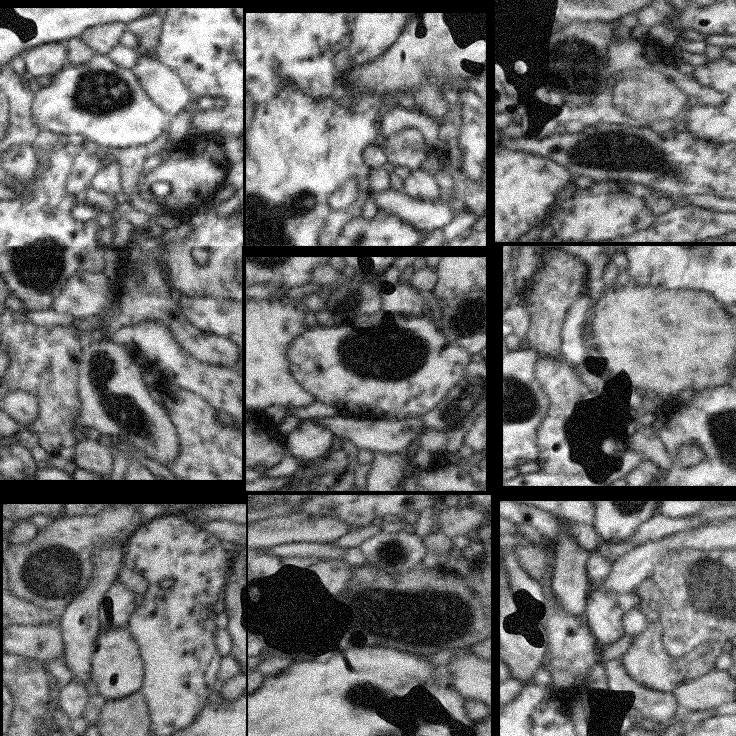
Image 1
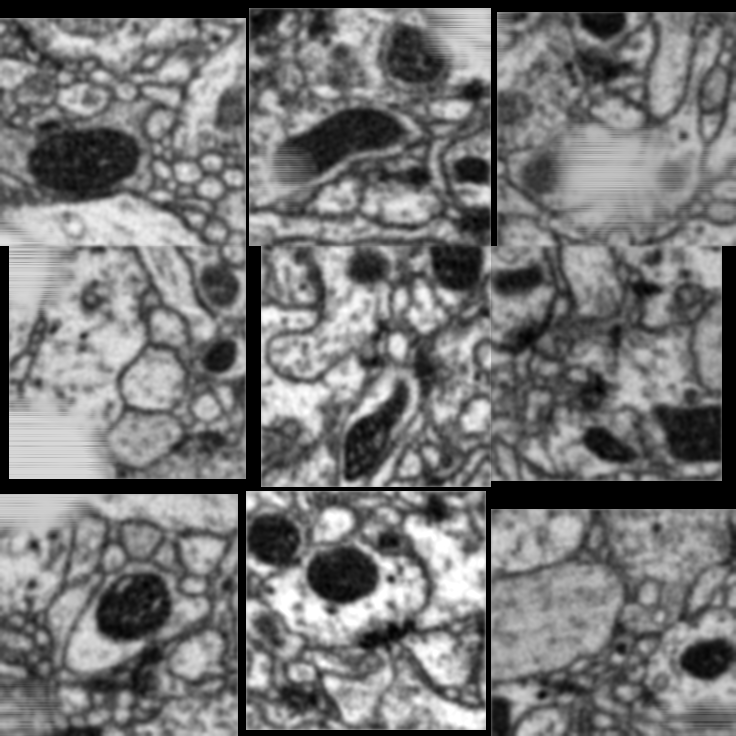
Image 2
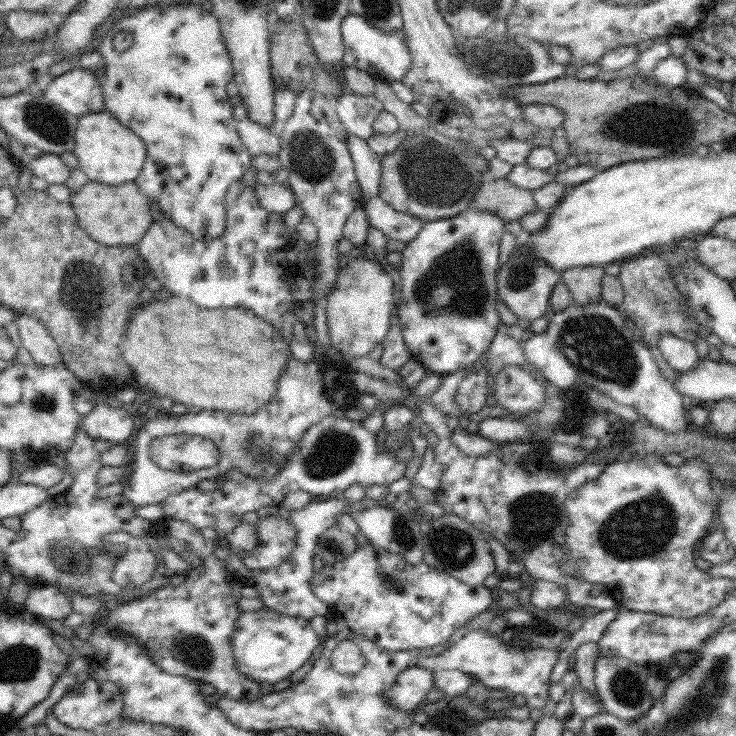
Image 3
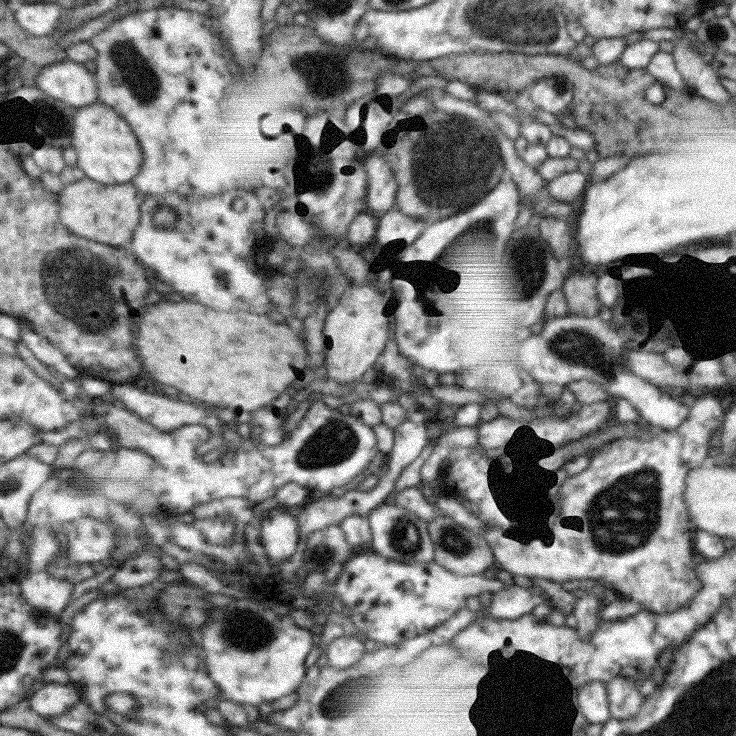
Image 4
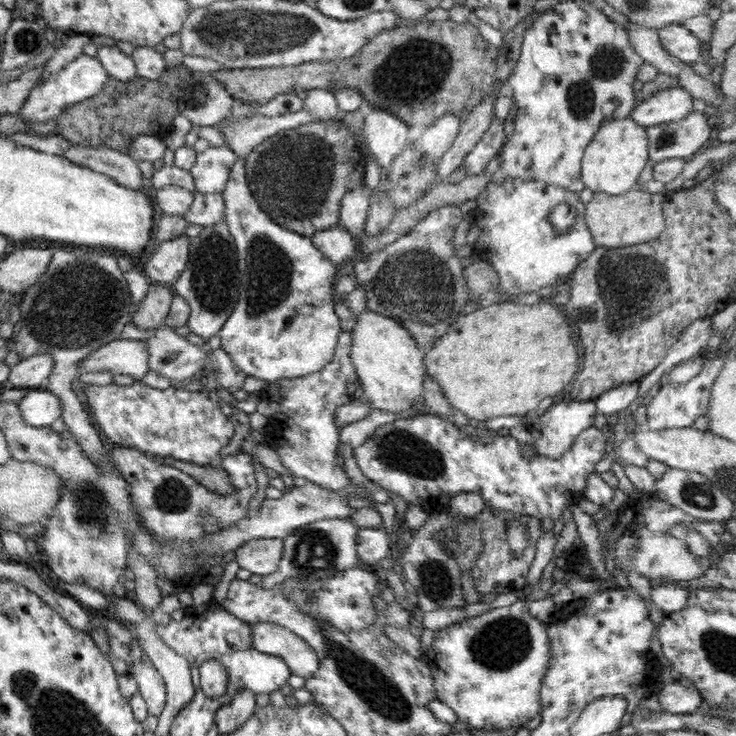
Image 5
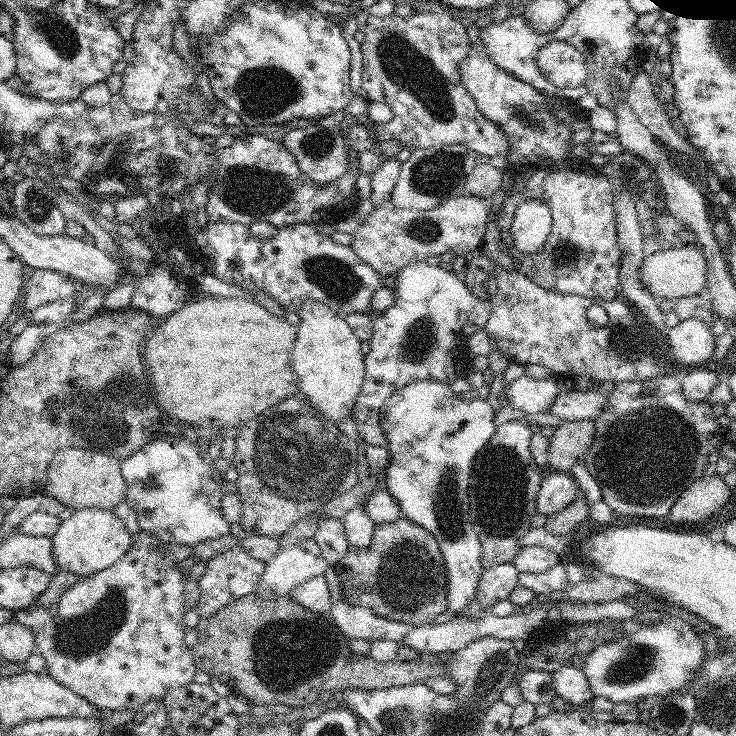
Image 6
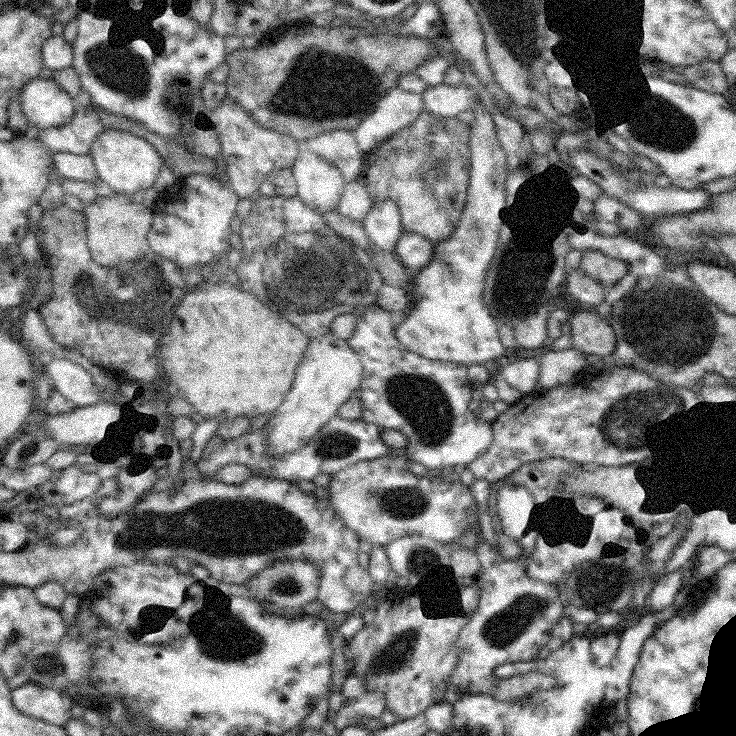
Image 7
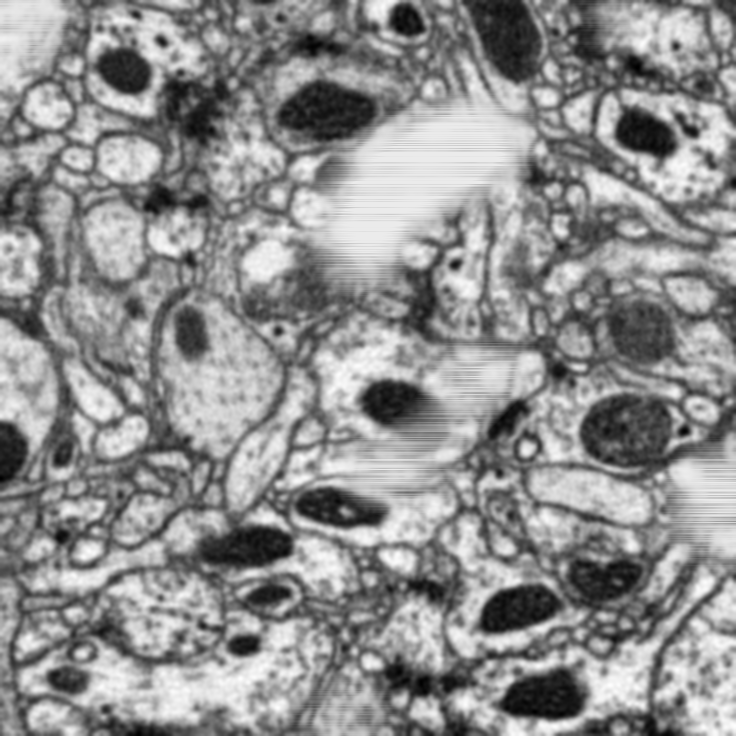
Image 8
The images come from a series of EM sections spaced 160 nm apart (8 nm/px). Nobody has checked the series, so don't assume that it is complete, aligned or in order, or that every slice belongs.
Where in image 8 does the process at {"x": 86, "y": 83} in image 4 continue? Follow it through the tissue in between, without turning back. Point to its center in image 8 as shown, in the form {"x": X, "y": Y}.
{"x": 49, "y": 108}

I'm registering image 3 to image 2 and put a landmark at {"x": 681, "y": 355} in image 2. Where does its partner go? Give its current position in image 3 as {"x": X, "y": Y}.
{"x": 278, "y": 372}

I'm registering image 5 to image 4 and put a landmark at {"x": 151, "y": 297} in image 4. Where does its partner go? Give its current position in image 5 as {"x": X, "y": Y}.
{"x": 570, "y": 299}

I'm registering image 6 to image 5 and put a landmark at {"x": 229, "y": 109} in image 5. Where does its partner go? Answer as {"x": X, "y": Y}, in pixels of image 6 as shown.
{"x": 470, "y": 646}

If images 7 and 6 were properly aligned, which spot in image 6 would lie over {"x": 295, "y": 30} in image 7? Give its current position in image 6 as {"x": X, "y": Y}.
{"x": 257, "y": 700}

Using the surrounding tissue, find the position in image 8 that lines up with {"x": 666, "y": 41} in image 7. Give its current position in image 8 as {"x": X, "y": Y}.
{"x": 662, "y": 51}

